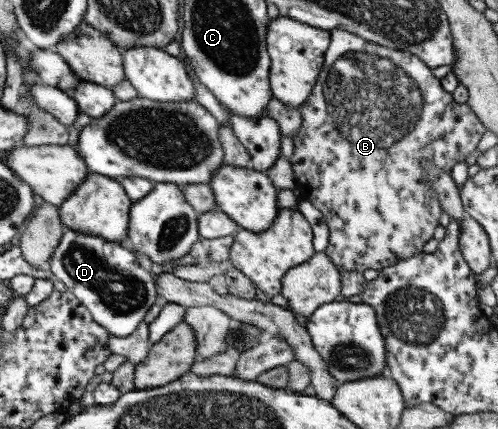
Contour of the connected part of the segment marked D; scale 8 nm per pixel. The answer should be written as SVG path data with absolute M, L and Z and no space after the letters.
M63 226L61 239L47 261L48 269L87 309L92 321L109 336L127 337L133 333L156 299L154 277L135 260L124 244L105 241L97 235L79 233Z

